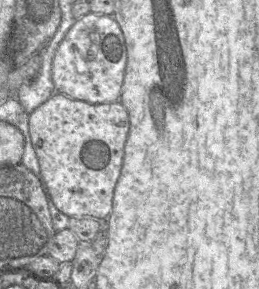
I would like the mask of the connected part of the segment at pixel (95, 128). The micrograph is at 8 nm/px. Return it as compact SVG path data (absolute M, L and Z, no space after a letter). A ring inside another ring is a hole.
M54 93L28 115L29 134L37 155L40 173L55 207L67 217L94 218L106 222L109 217L130 131L129 115L120 100L91 104Z

